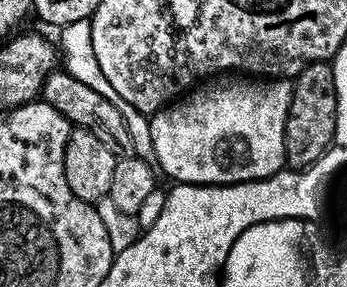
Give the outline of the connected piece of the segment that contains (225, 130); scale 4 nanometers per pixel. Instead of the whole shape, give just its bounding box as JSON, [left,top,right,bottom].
[147,78,293,186]

